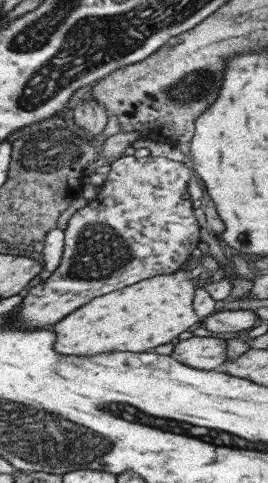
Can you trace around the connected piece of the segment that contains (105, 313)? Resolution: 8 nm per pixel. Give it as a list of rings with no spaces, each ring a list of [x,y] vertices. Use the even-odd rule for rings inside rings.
[[[178,270],[93,299],[52,327],[58,336],[55,343],[58,355],[150,352],[157,346],[170,343],[172,338],[186,332],[198,321],[192,308],[194,282],[189,278],[190,270]]]

